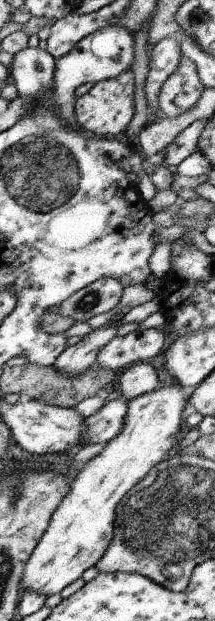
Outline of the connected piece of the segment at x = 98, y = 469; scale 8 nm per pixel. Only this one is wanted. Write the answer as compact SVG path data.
M171 381L168 385L170 386L163 387L160 384L159 388L154 388L152 392L140 394L126 402L126 416L124 416L122 430L106 443L106 446L96 456L80 468L80 472L70 482L70 490L66 492L66 496L60 500L60 504L52 512L46 531L40 536L40 541L34 546L22 570L19 580L20 591L32 590L46 597L59 594L65 586L81 578L82 572L95 566L102 554L106 552L114 536L114 510L118 502L122 500L122 496L136 482L140 482L156 464L168 458L171 449L178 446L176 438L178 438L180 423L183 422L180 416L182 416L182 410L188 399L183 398L183 388L178 382Z

